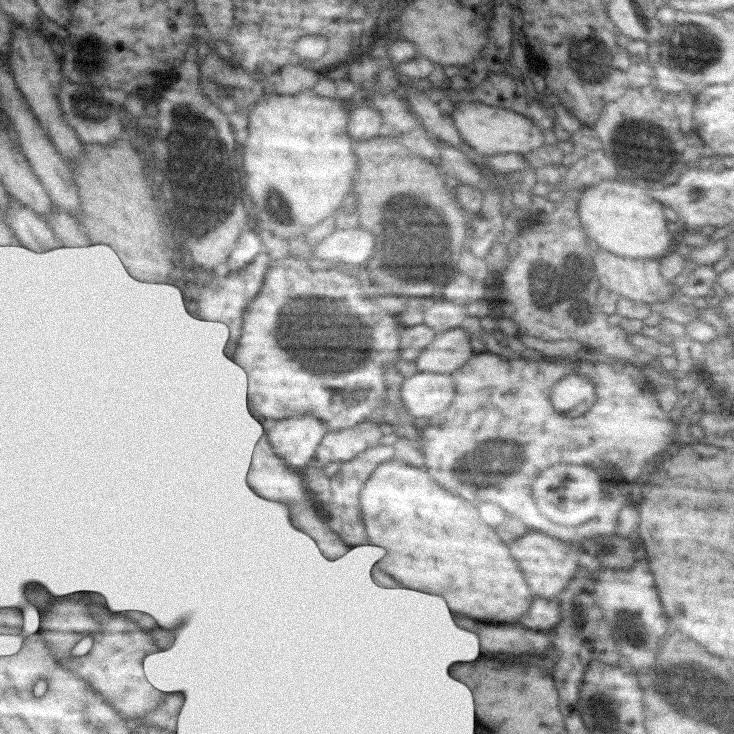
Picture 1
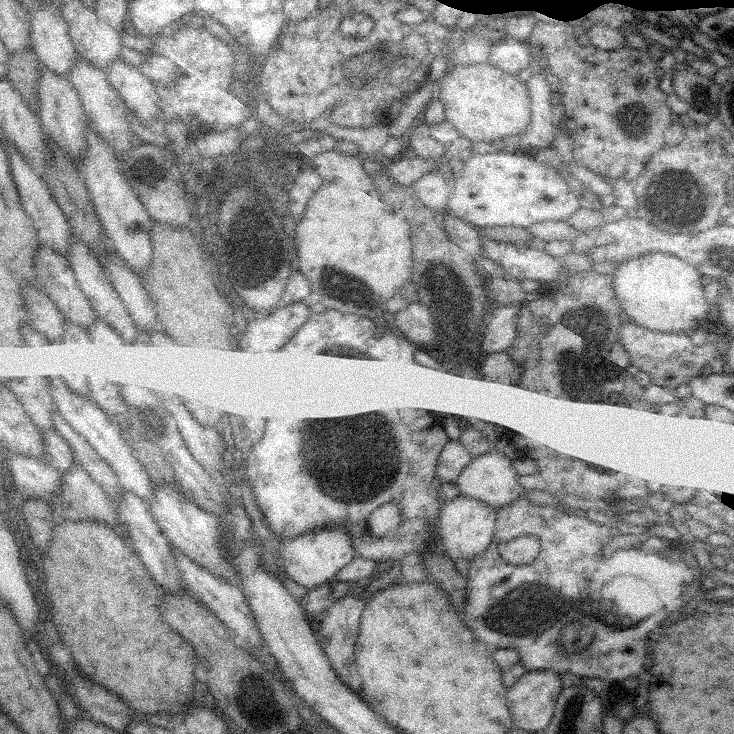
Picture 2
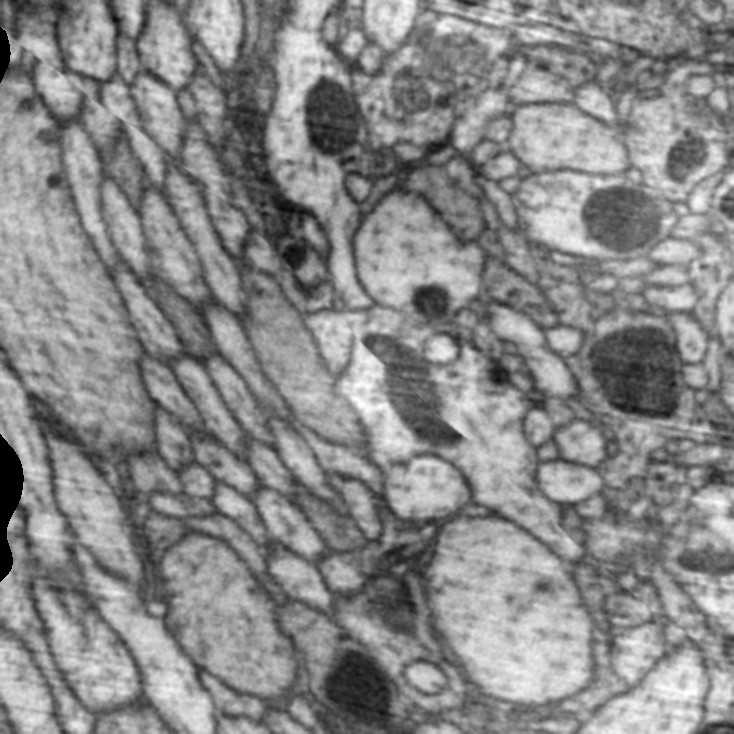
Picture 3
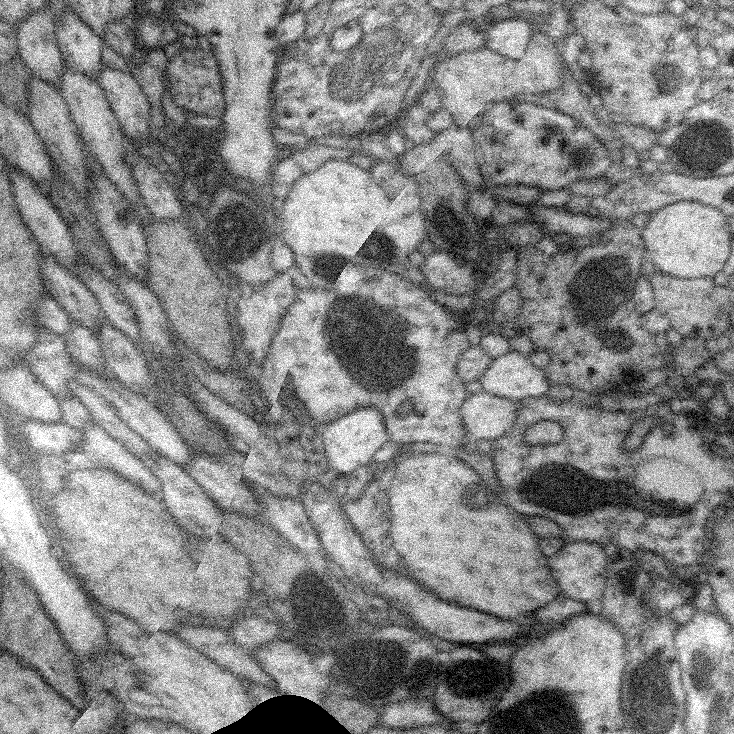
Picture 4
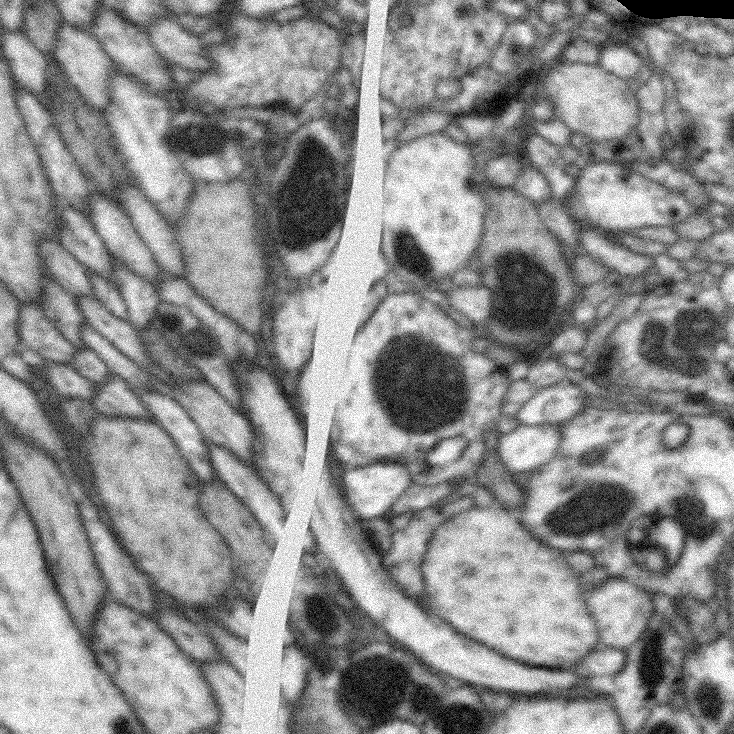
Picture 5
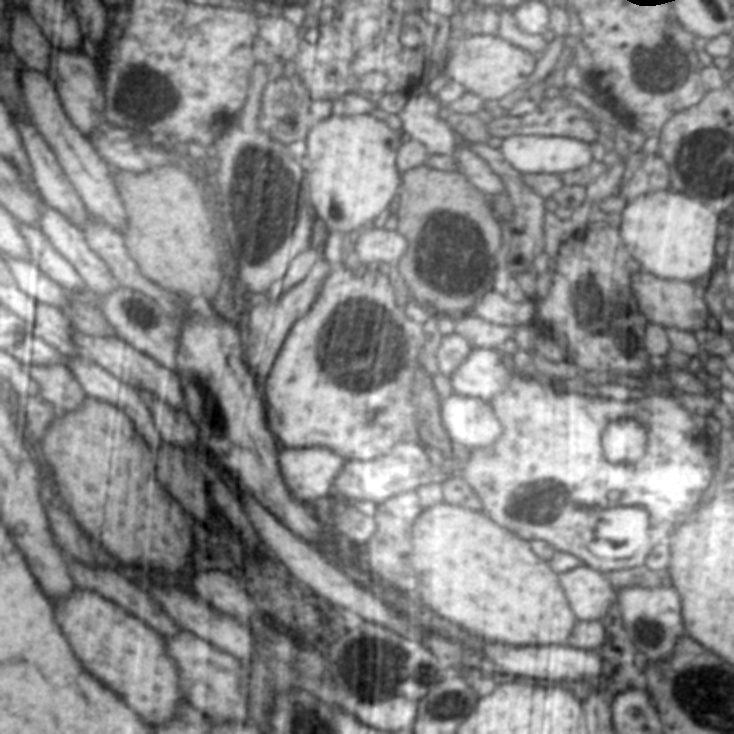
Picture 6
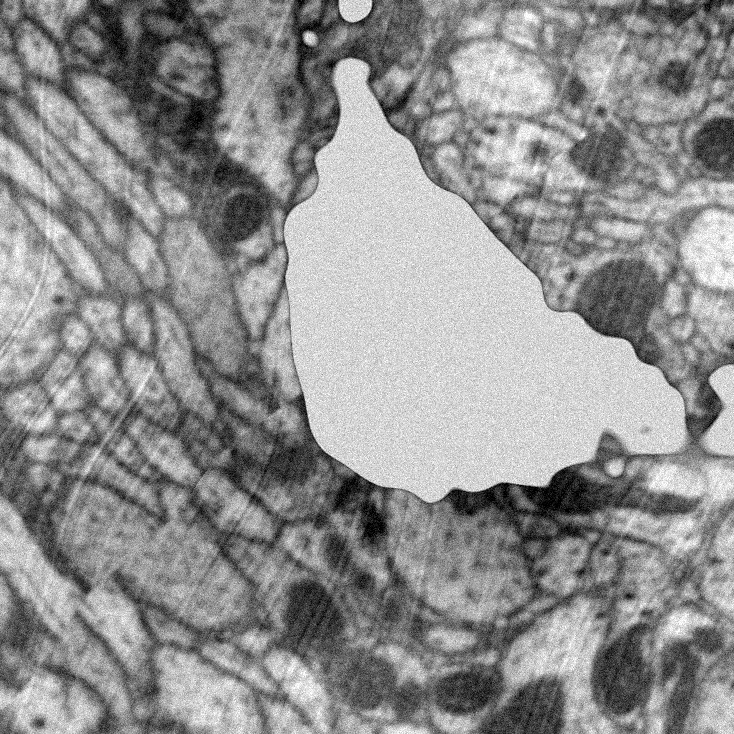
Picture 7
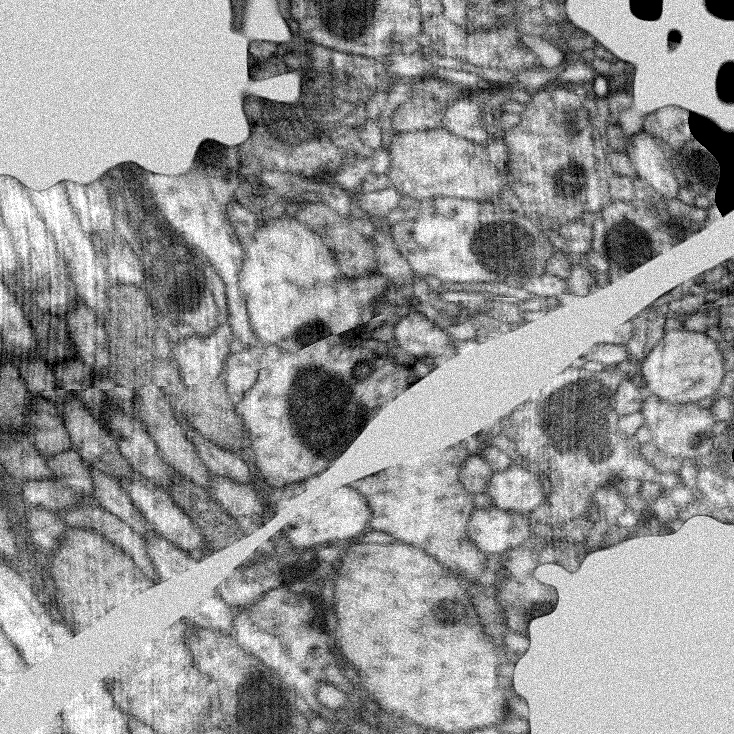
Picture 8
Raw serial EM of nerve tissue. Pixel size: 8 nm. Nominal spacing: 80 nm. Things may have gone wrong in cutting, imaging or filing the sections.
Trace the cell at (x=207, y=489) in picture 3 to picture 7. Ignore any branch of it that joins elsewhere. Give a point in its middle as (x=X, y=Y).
(x=75, y=426)

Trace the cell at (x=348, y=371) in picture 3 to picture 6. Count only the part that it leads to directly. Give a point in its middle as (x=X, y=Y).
(x=341, y=371)

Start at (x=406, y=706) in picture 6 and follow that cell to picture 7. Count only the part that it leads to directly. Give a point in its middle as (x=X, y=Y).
(x=402, y=733)

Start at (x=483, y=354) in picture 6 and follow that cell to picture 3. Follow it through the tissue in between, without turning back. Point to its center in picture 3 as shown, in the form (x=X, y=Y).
(x=580, y=443)

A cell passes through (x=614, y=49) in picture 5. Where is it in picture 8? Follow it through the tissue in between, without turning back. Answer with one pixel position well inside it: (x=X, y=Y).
(x=465, y=120)

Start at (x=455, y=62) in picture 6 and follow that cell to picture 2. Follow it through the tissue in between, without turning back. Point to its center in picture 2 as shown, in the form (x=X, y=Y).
(x=484, y=103)

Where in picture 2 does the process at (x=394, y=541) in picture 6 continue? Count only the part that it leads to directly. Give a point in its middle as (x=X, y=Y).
(x=337, y=635)

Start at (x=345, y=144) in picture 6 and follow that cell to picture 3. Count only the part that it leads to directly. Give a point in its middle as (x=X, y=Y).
(x=408, y=258)

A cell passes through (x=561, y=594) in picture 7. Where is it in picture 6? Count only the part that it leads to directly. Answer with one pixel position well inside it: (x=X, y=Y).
(x=590, y=596)

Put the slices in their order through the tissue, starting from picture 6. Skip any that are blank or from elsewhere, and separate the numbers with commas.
6, 1, 5, 2, 4, 7, 8, 3

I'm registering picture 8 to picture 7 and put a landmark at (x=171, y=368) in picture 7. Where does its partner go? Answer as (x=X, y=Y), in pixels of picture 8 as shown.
(x=140, y=410)

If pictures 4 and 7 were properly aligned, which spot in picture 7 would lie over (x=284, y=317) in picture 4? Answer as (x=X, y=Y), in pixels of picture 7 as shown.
(x=282, y=295)

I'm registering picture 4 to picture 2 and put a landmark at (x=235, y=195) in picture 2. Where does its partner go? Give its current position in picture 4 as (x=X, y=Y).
(x=217, y=181)

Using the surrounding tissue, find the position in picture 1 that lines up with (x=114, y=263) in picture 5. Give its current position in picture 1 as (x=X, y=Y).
(x=28, y=228)

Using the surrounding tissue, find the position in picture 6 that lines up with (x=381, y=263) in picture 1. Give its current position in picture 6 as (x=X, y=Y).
(x=419, y=265)

